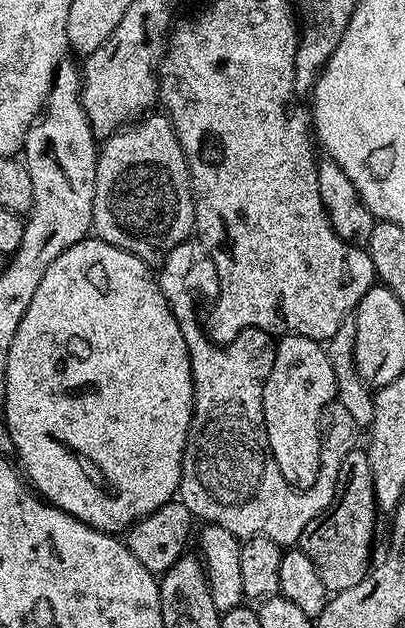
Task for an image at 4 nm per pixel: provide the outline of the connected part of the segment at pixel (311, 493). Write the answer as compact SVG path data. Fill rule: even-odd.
M199 239L179 243L179 247L169 252L164 261L160 262L156 278L163 291L163 299L167 299L179 323L179 331L183 331L193 376L193 418L183 451L179 500L187 507L187 511L193 513L194 518L201 520L202 517L202 522L223 527L239 539L266 537L282 547L296 546L303 535L303 527L307 527L307 523L311 523L311 519L315 519L315 515L322 513L331 503L337 490L339 467L343 459L347 459L347 455L358 448L357 421L351 419L347 407L333 400L323 414L319 479L315 479L310 489L290 487L283 475L279 475L279 467L271 455L263 419L263 387L267 383L267 375L271 375L271 363L275 363L277 350L274 334L265 333L262 329L244 329L230 345L214 345L209 340L202 322L201 325L197 322L196 297L216 298L221 288L215 263Z

